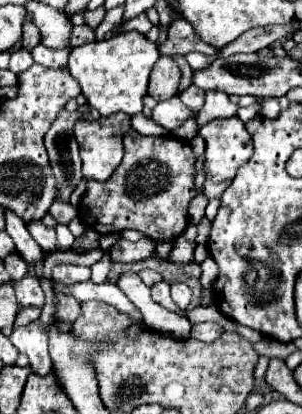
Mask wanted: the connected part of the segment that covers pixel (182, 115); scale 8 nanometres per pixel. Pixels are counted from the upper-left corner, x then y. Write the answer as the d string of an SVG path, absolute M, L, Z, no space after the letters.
M179 97L157 103L157 107L153 109L153 121L167 131L175 131L189 117L191 117L191 111L181 103Z

